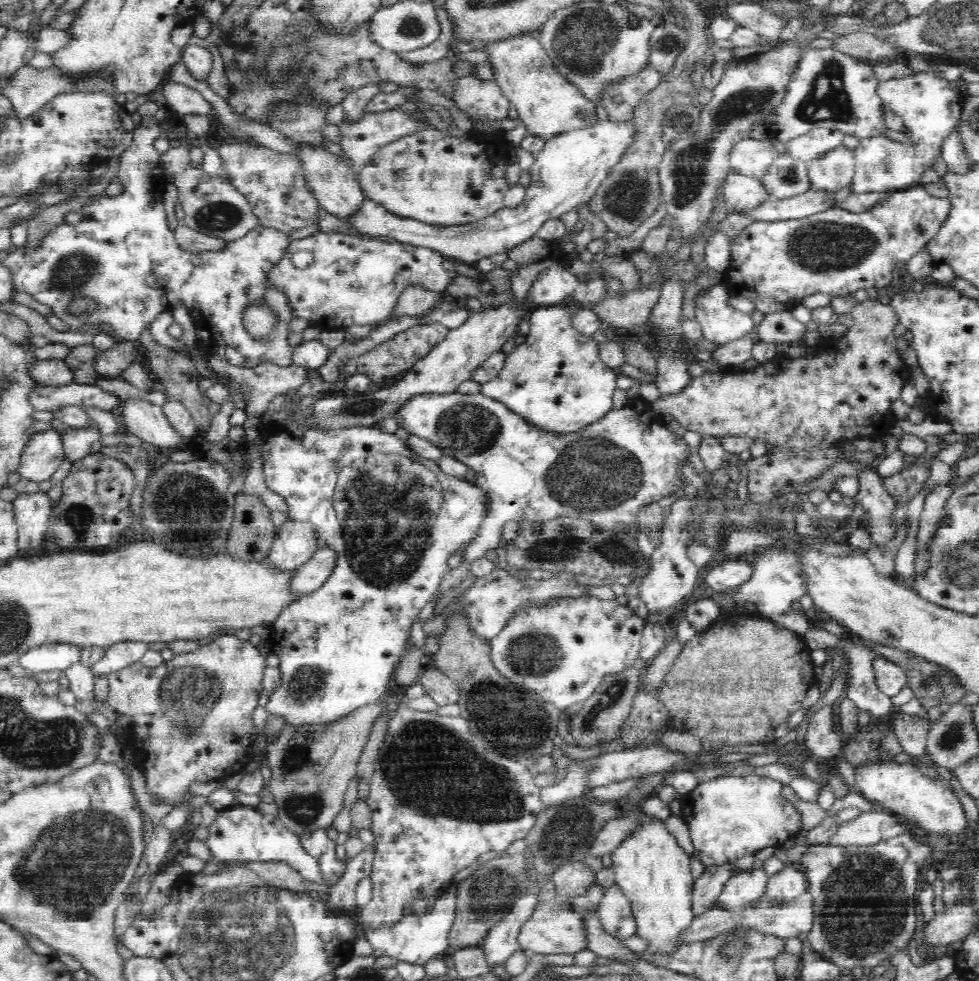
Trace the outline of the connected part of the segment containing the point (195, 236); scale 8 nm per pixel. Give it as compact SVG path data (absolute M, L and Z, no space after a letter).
M182 223L173 233L181 249L192 254L220 254L225 251L230 242L225 238L216 238L216 236L192 230Z

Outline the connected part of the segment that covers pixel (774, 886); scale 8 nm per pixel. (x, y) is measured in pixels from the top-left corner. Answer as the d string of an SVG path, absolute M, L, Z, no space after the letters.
M790 864L781 871L769 877L765 895L773 904L786 904L808 892L807 879L803 871L794 869Z

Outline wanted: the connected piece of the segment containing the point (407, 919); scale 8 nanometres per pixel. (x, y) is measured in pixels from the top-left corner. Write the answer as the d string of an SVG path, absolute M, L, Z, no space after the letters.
M450 885L435 901L430 902L430 908L419 917L406 915L397 927L391 929L376 929L365 931L365 939L370 942L378 958L394 958L403 963L422 965L426 960L434 957L447 957L450 930L456 918L456 885Z

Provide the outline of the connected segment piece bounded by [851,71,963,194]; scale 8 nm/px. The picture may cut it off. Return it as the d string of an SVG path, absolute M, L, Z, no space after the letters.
M920 71L906 78L883 80L877 86L877 91L891 112L906 123L909 137L917 145L912 147L880 137L862 140L853 152L855 173L851 185L852 194L896 192L918 186L923 171L940 154L946 136L961 120L962 99L955 94L946 79L930 71Z

